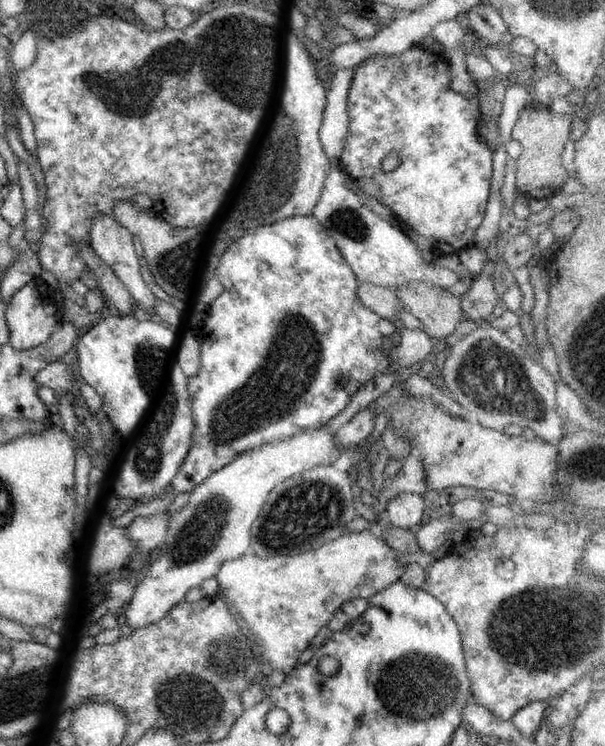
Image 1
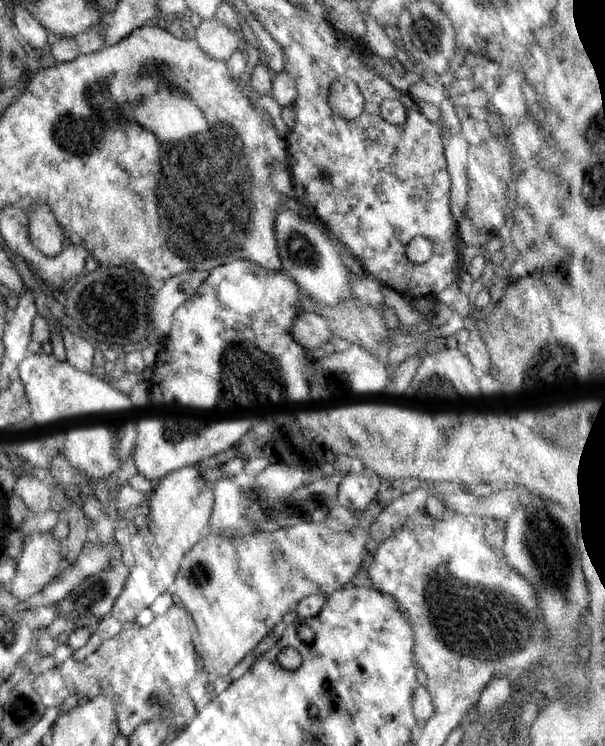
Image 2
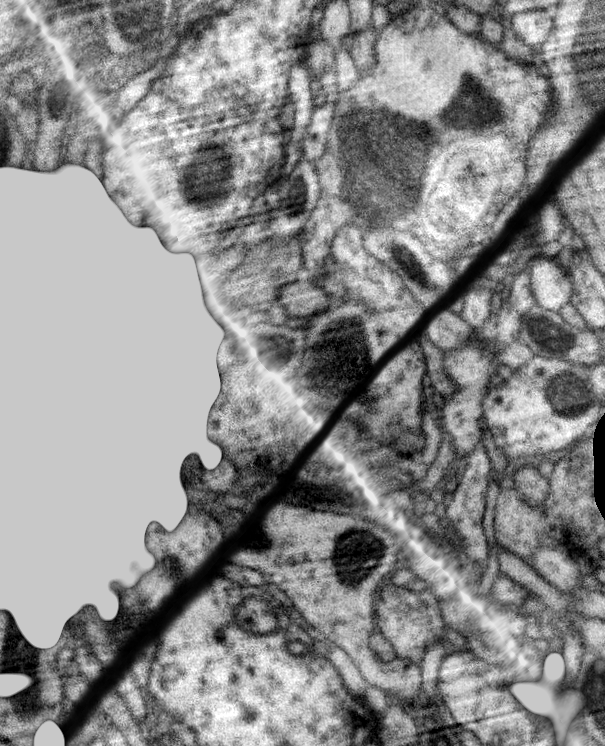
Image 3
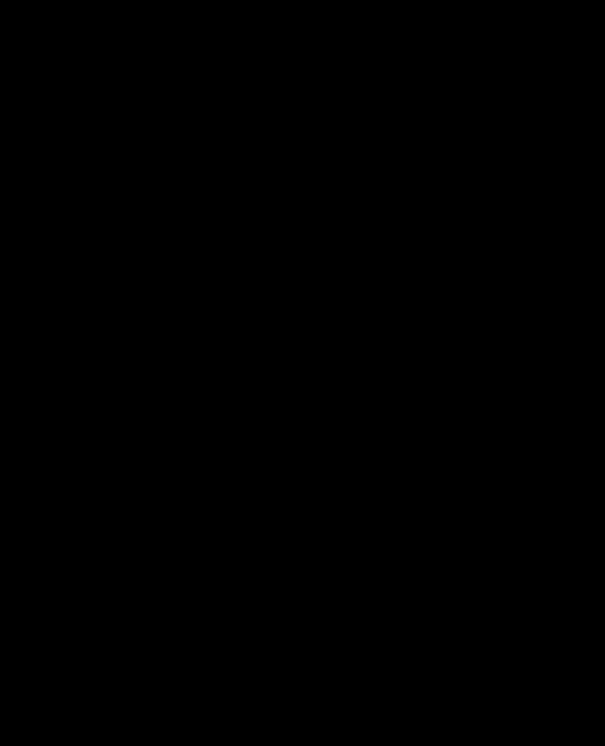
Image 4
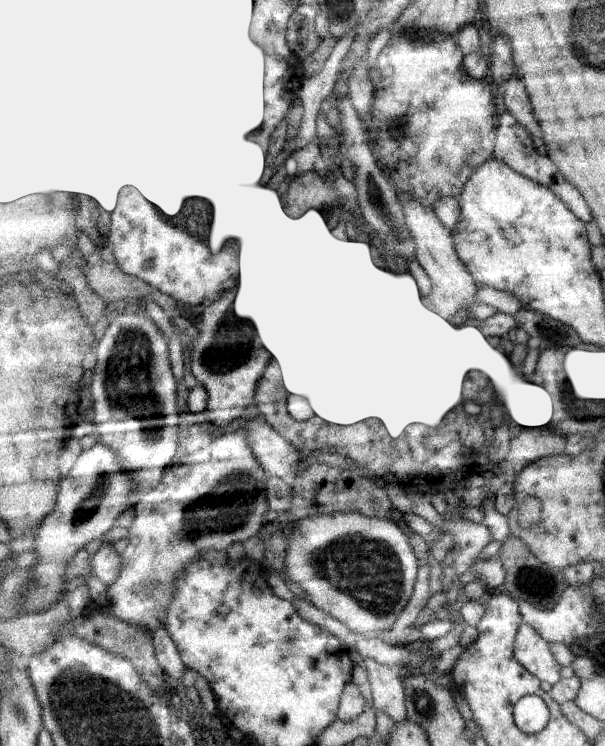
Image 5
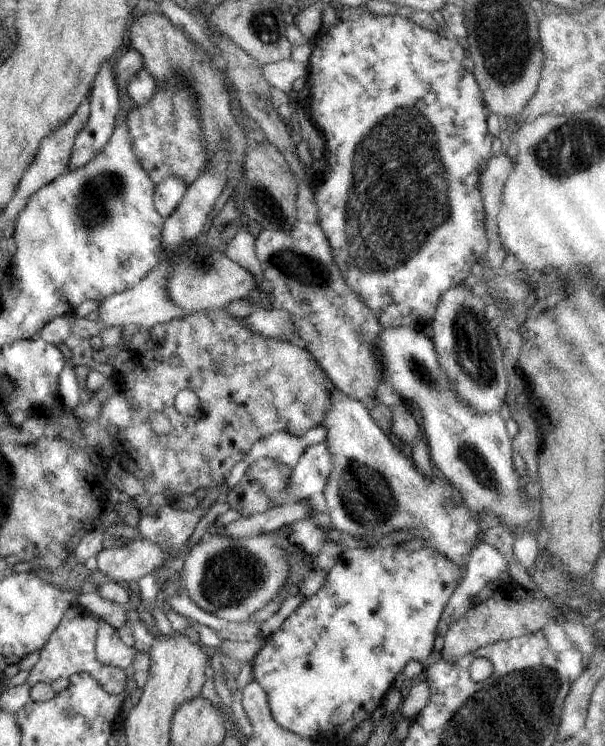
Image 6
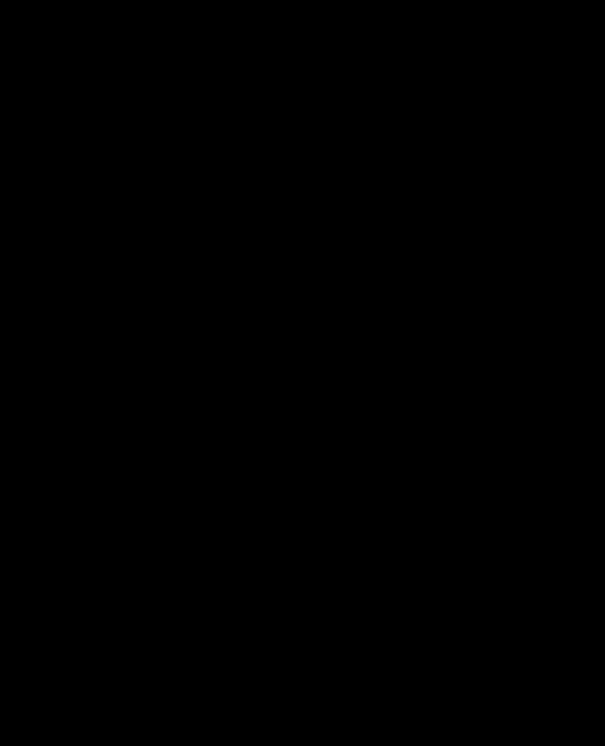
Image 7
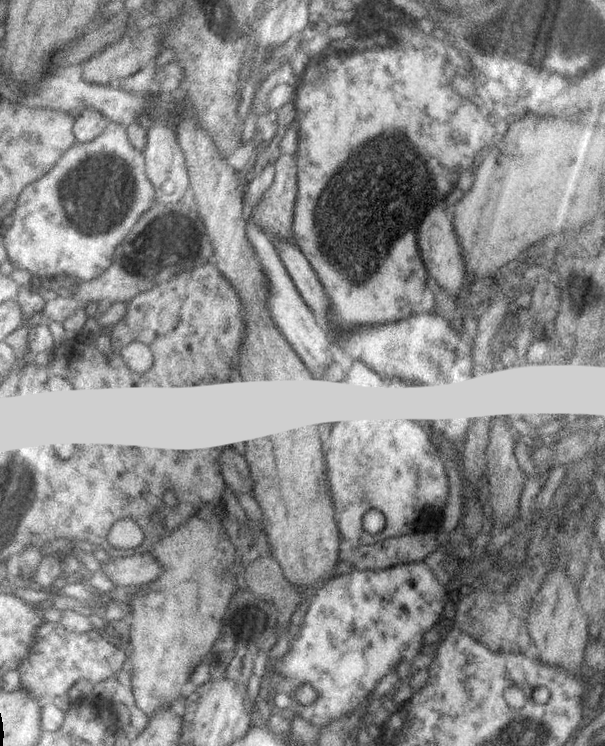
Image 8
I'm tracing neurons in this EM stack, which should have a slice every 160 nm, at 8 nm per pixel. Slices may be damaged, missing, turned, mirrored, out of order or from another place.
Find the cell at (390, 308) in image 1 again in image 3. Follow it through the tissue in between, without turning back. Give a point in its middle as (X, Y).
(305, 301)

